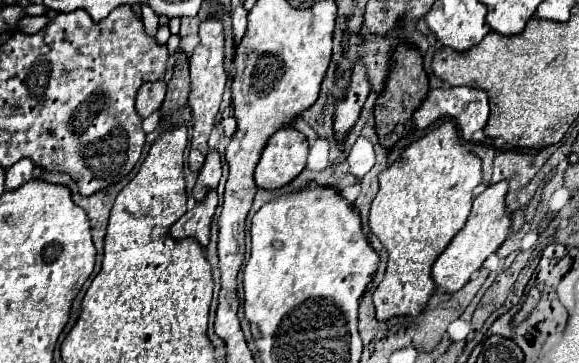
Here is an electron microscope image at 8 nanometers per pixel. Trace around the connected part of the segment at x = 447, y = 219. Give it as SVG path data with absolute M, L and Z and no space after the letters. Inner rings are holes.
M451 122L413 142L399 162L379 174L379 192L371 204L369 228L389 252L383 282L373 294L379 320L417 316L435 292L431 266L465 226L475 188L481 184L481 160L463 148Z

